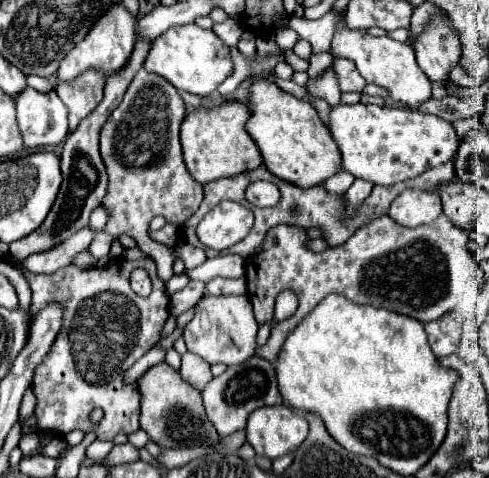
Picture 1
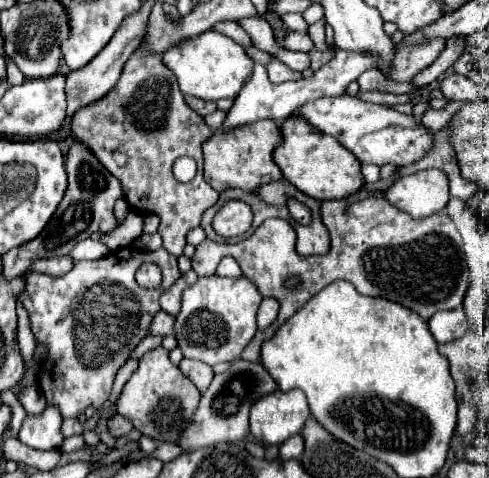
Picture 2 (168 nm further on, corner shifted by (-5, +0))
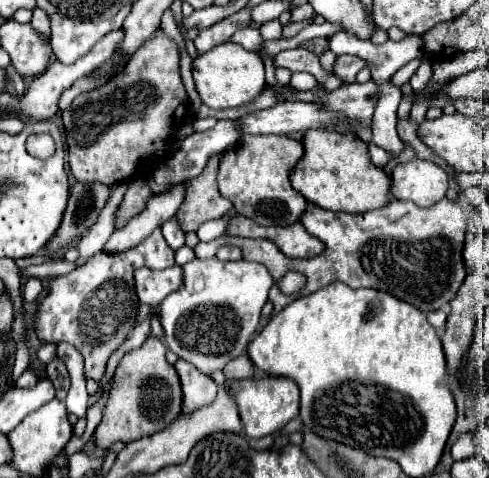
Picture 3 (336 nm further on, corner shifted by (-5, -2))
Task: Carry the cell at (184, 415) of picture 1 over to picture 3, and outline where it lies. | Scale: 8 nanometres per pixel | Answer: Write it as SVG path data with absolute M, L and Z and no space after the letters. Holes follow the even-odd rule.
M150 335L138 349L128 351L120 359L110 379L110 391L102 411L102 421L94 431L96 447L108 449L116 441L130 443L154 435L180 417L182 413L180 379L176 369L166 361L164 355L166 345L158 337Z

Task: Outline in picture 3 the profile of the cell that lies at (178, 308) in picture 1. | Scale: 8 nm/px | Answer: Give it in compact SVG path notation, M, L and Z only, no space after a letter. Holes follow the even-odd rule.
M178 265L168 267L164 271L152 271L148 267L140 267L134 271L134 285L140 303L148 303L158 307L162 299L176 291L182 283L182 271Z

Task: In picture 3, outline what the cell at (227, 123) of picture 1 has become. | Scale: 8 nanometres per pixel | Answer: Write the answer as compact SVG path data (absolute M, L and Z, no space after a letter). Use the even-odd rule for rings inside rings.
M242 135L240 147L224 153L218 169L218 189L232 201L238 215L262 227L288 227L306 211L306 199L292 189L290 173L304 155L304 145L284 135Z

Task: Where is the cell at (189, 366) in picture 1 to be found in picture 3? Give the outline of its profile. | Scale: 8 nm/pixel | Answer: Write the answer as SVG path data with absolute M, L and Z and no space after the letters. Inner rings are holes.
M178 359L174 367L178 371L182 395L184 395L182 415L188 415L190 411L196 411L216 399L218 385L208 375L196 371L196 367L192 367L188 361L182 361L182 359Z

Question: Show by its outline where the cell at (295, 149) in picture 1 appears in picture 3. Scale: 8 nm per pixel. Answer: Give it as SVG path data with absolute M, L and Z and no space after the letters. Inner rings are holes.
M310 129L305 132L302 144L306 149L304 159L298 161L290 179L292 187L304 195L306 201L328 211L348 213L372 211L392 201L392 179L382 167L372 167L372 161L368 159L368 145L362 139L326 129Z

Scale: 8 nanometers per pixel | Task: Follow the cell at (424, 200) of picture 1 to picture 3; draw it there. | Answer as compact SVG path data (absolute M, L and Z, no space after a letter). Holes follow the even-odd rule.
M414 157L412 161L406 161L406 163L400 163L394 167L394 171L392 171L392 195L396 199L412 201L420 207L430 207L430 205L438 203L438 199L446 197L448 181L450 179L442 167L438 167L432 161L424 161L424 159Z

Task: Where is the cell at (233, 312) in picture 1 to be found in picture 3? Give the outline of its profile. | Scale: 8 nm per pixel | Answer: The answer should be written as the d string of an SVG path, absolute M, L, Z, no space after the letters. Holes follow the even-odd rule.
M216 257L192 259L182 267L182 273L184 283L158 307L164 341L180 359L210 375L248 347L274 281L262 263L244 259L236 263L224 263Z

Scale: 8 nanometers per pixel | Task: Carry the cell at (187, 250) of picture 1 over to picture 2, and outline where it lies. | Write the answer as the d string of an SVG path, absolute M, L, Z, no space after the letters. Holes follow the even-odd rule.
M386 199L358 201L354 205L348 205L346 201L324 201L322 221L330 235L330 251L324 255L304 257L296 253L296 233L284 219L264 221L252 237L236 245L202 241L196 247L192 269L200 277L210 277L216 271L218 261L224 255L232 255L240 263L244 277L256 283L260 295L274 297L280 303L276 321L266 331L258 331L254 335L254 341L244 349L242 359L258 361L262 343L272 339L278 327L300 311L314 295L340 279L350 281L360 295L400 303L418 313L424 321L428 321L436 311L462 307L468 289L468 267L464 265L460 249L460 233L448 215L436 213L416 221L408 213L392 207ZM290 277L296 277L300 285L286 287L286 279Z

